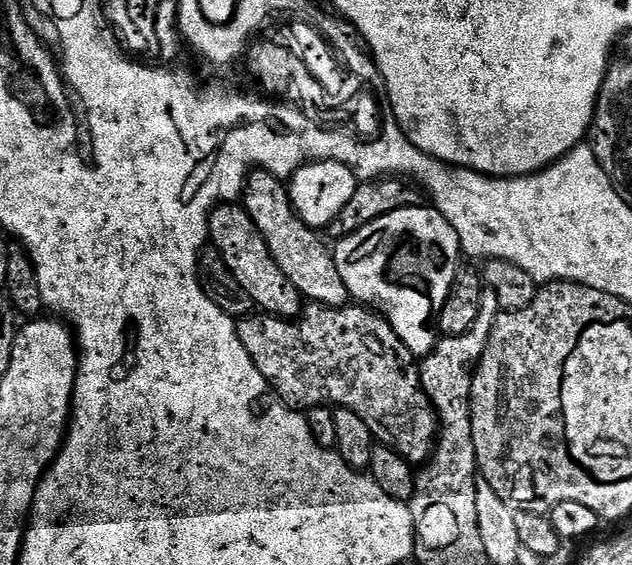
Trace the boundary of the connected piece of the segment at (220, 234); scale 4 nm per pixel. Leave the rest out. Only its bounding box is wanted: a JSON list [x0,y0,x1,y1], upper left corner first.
[208,203,302,318]

